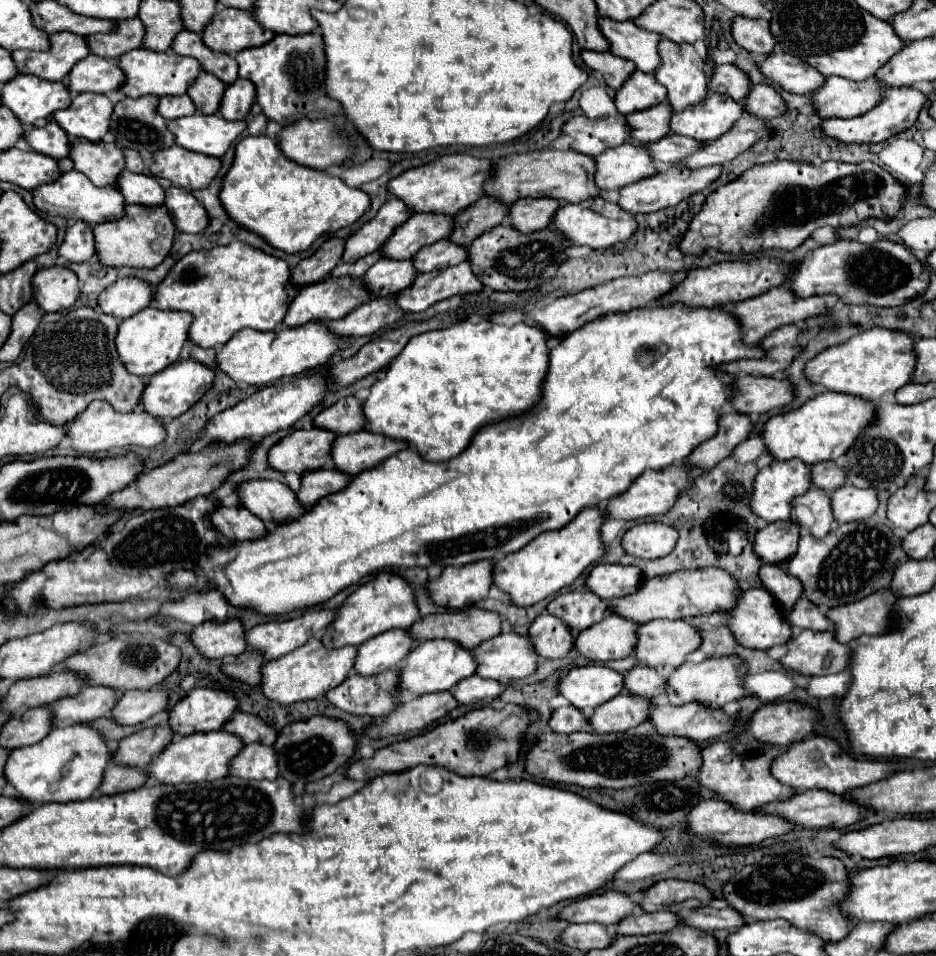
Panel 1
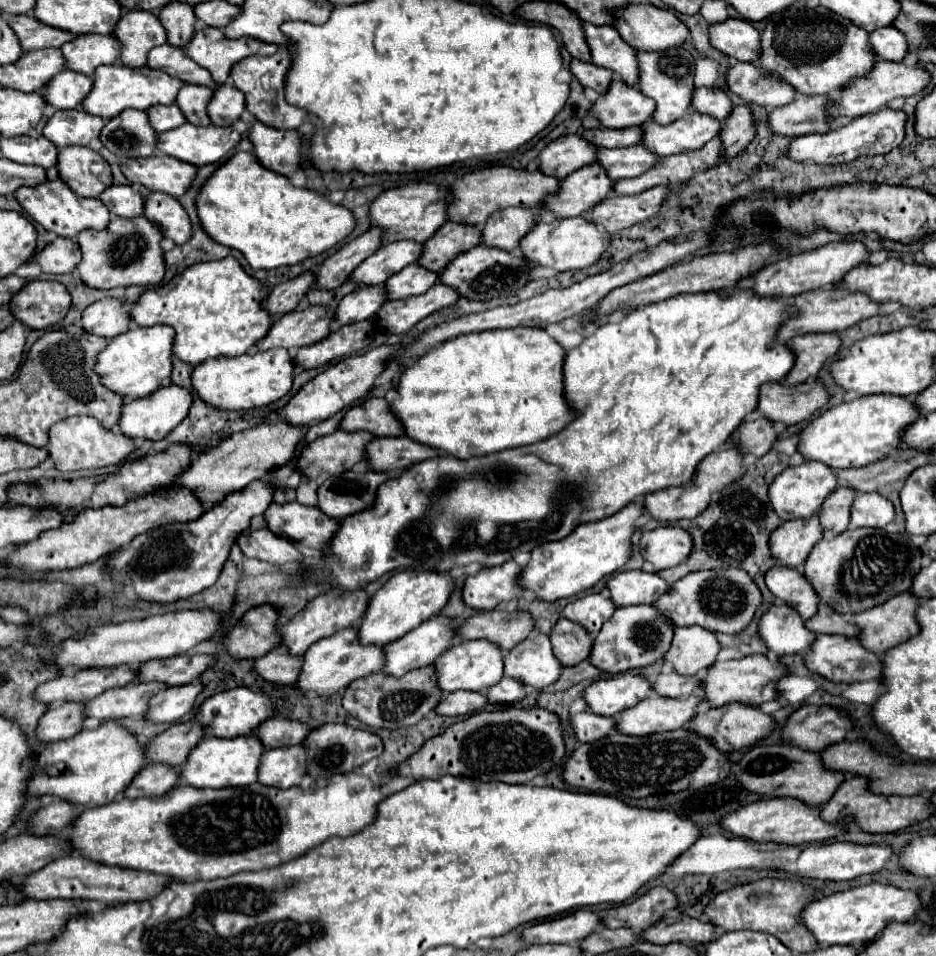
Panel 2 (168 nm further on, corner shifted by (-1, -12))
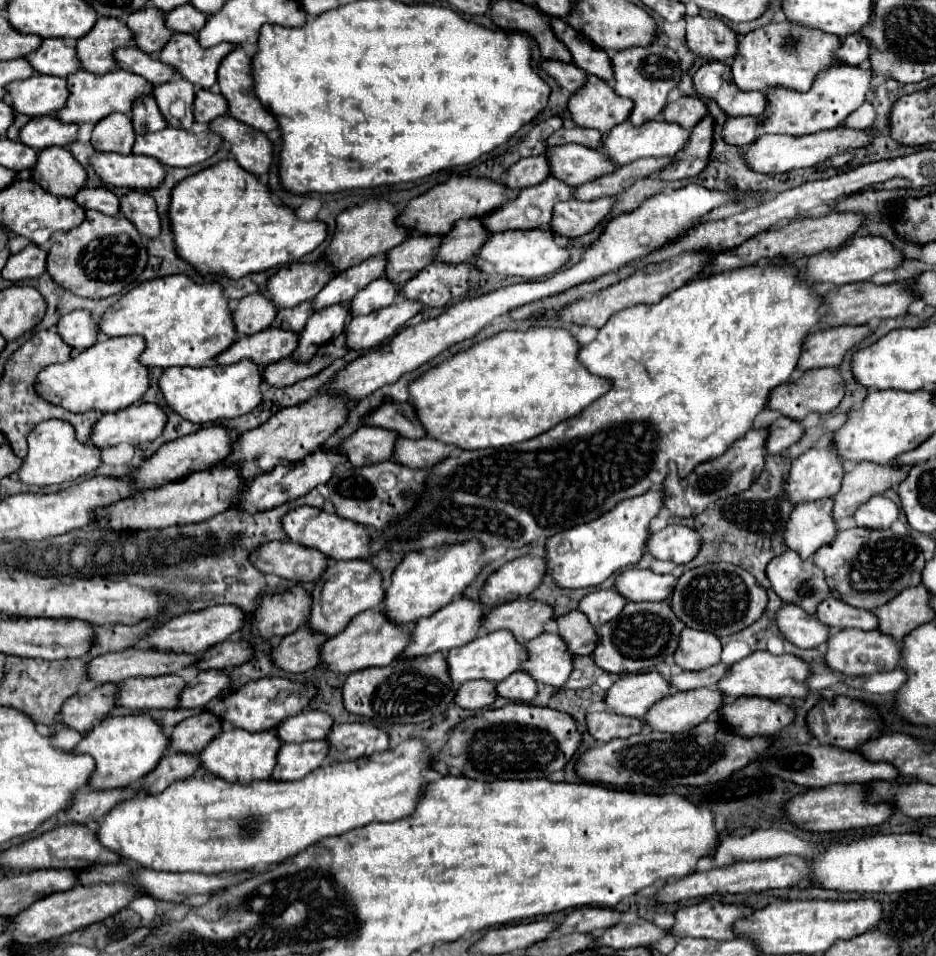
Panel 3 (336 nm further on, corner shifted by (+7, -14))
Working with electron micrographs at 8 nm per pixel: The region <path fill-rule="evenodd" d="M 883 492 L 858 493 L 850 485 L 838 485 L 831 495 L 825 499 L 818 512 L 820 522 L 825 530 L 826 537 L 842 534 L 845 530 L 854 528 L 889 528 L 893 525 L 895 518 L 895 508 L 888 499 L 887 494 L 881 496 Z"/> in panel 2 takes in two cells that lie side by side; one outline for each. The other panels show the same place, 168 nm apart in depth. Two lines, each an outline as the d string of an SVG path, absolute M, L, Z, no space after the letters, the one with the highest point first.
M838 485L818 512L826 537L842 534L850 527L850 509L858 491L850 485Z
M883 492L858 493L850 509L850 529L889 528L893 525L895 508Z

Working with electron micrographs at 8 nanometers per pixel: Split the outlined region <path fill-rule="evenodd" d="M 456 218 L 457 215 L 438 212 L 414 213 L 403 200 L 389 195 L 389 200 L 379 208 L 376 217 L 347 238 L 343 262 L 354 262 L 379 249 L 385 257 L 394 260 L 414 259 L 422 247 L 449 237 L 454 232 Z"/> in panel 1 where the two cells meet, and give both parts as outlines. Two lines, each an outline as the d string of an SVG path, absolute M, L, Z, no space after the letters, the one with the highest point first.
M389 195L389 200L379 208L376 217L347 238L343 262L354 262L381 249L394 229L405 224L414 214L403 200Z
M438 212L415 213L409 220L399 228L394 229L388 240L381 247L385 257L394 260L414 259L414 256L421 251L422 247L434 244L437 240L443 240L454 232L457 215L450 215Z

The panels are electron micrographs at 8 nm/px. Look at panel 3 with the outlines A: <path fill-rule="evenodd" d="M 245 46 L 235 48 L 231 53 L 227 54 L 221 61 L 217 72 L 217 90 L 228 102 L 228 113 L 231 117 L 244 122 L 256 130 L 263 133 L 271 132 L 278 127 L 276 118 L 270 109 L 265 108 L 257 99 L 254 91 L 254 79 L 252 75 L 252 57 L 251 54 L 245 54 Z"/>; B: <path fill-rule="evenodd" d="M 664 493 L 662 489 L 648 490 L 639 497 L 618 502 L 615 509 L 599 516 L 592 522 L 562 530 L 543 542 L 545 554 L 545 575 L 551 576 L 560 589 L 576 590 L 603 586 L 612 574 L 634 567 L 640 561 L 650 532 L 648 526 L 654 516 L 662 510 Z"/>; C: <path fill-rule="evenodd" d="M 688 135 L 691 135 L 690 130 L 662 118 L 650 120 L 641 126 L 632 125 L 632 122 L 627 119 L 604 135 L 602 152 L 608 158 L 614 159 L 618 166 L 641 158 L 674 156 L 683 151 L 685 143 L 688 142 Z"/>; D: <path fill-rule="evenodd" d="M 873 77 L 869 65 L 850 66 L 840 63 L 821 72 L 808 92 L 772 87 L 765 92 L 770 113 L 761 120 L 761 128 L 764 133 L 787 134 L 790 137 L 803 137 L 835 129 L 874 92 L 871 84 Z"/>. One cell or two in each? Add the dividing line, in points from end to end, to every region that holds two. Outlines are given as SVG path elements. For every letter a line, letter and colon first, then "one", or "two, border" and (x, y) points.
A: one
B: one
C: one
D: one

